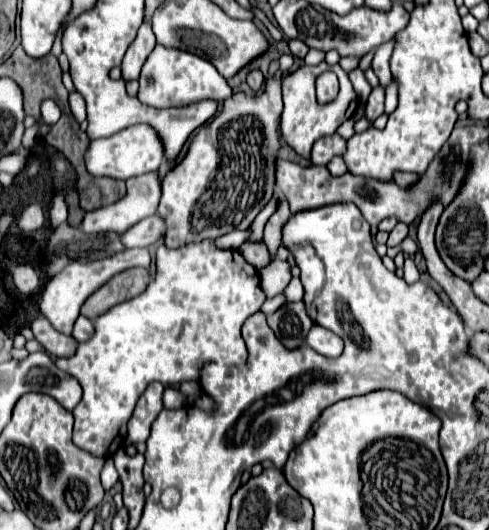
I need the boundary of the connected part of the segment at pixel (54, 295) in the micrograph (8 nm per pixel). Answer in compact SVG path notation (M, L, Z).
M131 248L131 250L123 250L121 254L113 254L113 258L103 258L103 260L95 260L95 262L69 262L69 266L65 266L59 274L55 274L45 290L43 296L39 300L39 310L41 314L51 322L51 326L63 334L71 334L73 330L73 322L79 316L79 308L81 304L89 298L89 294L93 294L97 288L101 288L111 276L133 268L133 266L143 266L149 268L151 258L147 248Z

